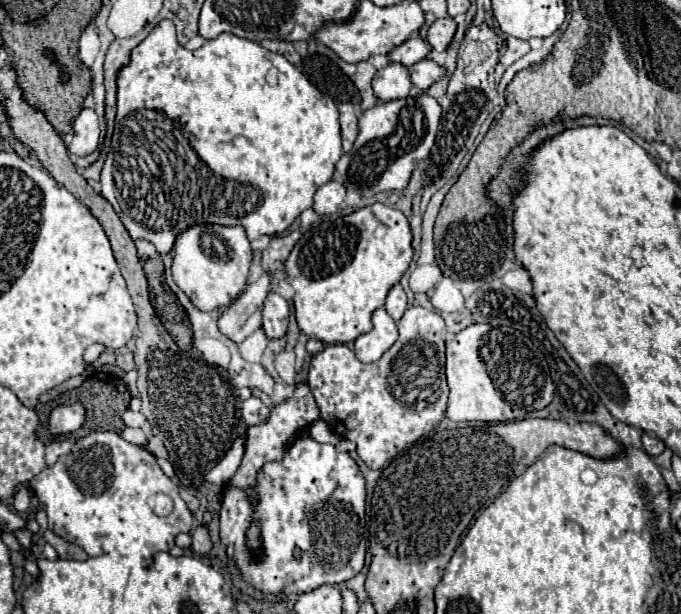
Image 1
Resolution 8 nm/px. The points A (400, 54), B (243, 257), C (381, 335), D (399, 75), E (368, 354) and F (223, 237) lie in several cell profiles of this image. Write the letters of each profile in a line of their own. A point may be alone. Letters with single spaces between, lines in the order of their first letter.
A
B F
C E
D

